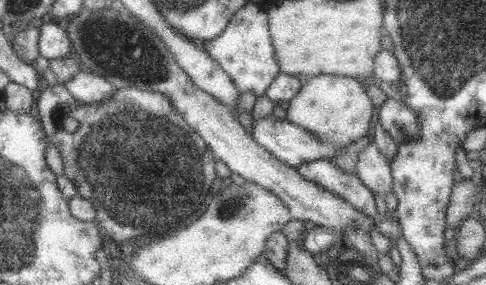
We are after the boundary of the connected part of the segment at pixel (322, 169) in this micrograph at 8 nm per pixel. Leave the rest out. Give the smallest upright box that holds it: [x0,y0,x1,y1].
[298,159,382,226]

